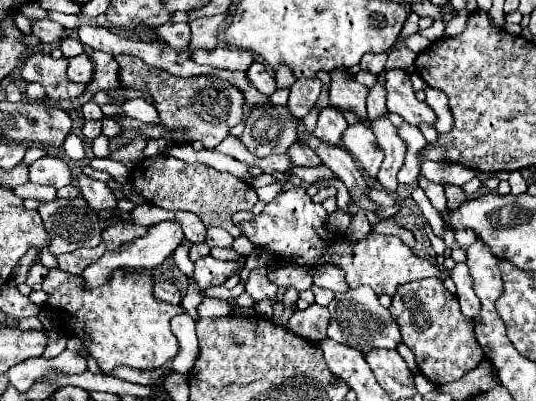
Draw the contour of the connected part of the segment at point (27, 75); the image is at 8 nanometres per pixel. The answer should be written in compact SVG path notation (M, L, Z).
M33 53L21 65L21 77L27 83L41 83L49 99L71 99L85 91L85 83L73 83L67 77L67 59L53 59L47 53Z

